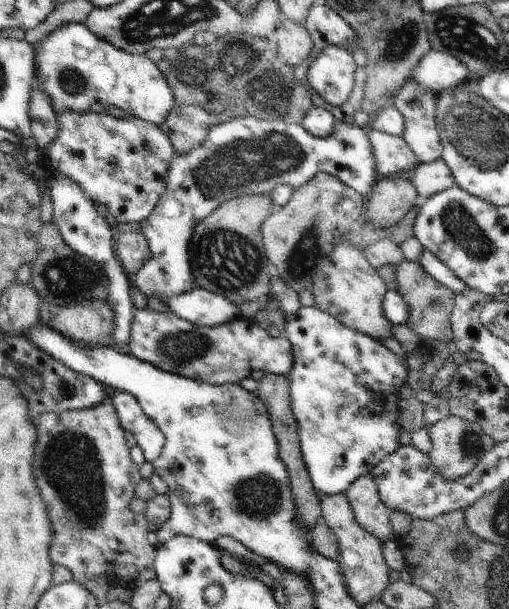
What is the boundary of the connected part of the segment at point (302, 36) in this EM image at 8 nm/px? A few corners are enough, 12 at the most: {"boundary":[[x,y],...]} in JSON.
{"boundary":[[282,19],[278,55],[298,67],[313,48],[308,30]]}

